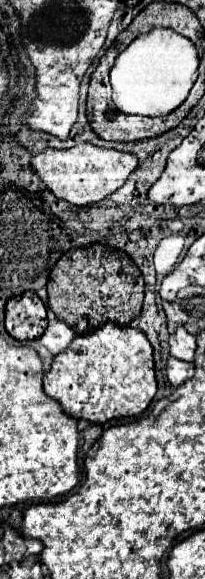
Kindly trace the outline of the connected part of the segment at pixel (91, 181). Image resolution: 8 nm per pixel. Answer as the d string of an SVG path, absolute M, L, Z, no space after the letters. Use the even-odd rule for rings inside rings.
M90 142L76 144L66 150L46 148L32 158L32 168L46 182L46 186L58 198L76 206L88 206L104 200L126 182L126 178L136 170L136 166L138 166L138 158L134 154L120 152L114 148L98 148Z

